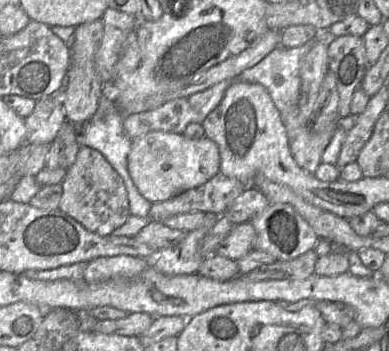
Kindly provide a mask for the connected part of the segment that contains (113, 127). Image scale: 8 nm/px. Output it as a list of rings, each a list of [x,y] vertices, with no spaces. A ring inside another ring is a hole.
[[[225,79],[216,85],[188,97],[175,98],[165,104],[145,112],[123,116],[120,107],[116,105],[112,94],[114,85],[112,81],[102,85],[102,96],[97,111],[87,121],[86,129],[78,137],[80,146],[87,146],[98,150],[117,171],[123,180],[129,201],[130,214],[137,217],[148,217],[152,203],[146,200],[134,185],[128,172],[128,155],[133,140],[146,135],[151,131],[163,131],[183,134],[190,123],[201,124],[205,118],[220,104],[226,90],[235,79]]]

